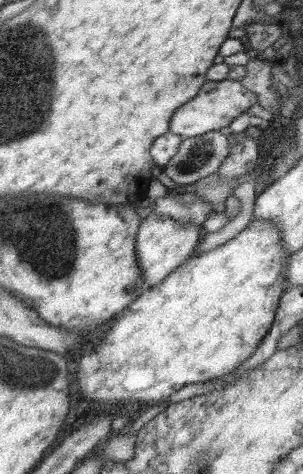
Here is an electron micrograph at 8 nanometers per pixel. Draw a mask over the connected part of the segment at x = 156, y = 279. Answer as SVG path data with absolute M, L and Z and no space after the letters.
M150 212L141 222L136 234L134 253L144 287L160 284L172 271L175 271L190 255L194 254L204 235L201 226L182 225L174 219Z

